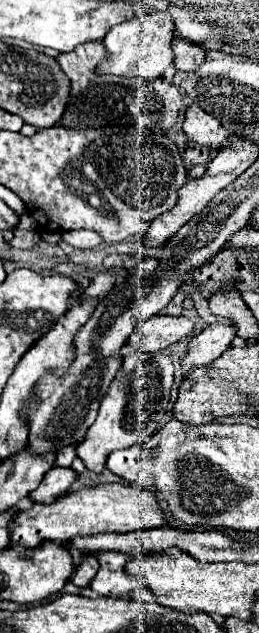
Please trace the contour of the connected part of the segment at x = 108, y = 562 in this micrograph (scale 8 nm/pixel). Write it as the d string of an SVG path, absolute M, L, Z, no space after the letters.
M97 551L88 554L82 553L81 560L89 555L94 555L99 561L99 570L97 575L95 575L95 579L91 581L91 589L93 589L95 593L105 595L105 597L107 597L107 595L121 597L127 592L131 593L131 591L137 591L137 589L145 587L145 581L143 581L141 577L129 575L129 573L125 571L125 563L133 561L135 557L141 557L143 553L139 553L139 555L125 555L125 553L117 553L117 551Z

